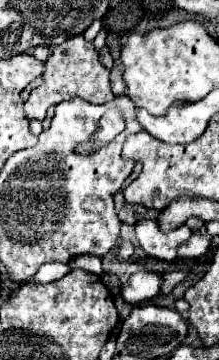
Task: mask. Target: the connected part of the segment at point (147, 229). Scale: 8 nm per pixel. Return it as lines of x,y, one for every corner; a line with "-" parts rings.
141,219
135,227
139,245
145,249
149,257
163,259
163,261
175,261
177,259
177,249
187,243
191,237
191,231
187,225
171,231
171,233
161,233
157,223
153,219

